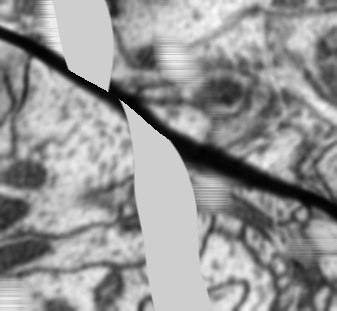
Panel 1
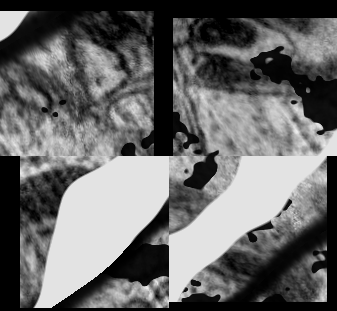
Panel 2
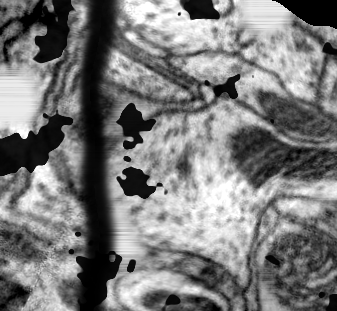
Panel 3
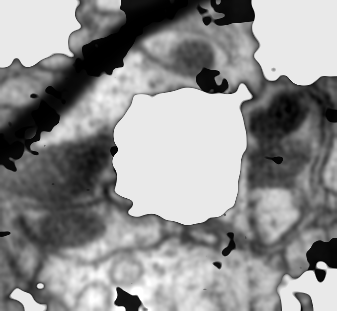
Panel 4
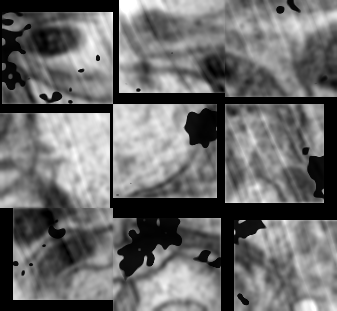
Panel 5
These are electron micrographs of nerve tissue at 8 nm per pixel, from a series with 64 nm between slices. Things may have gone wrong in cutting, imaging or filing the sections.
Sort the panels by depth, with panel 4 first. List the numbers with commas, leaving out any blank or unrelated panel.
4, 2, 3, 5, 1

